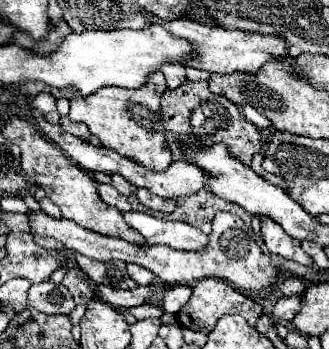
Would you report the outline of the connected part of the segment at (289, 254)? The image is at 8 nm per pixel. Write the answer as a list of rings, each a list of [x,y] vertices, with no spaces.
[[[268,217],[262,219],[262,237],[264,237],[264,243],[266,243],[266,247],[268,247],[270,253],[280,255],[280,257],[290,259],[290,261],[296,261],[296,263],[306,265],[306,267],[312,265],[312,257],[308,257],[302,251],[300,241],[292,239],[278,223],[274,223]]]

